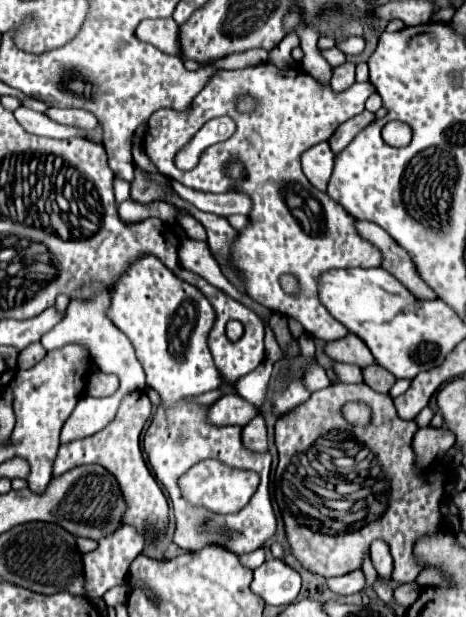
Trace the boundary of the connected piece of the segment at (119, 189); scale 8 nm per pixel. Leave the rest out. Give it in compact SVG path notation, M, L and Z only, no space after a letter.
M115 177L113 182L113 190L115 194L115 200L117 200L117 204L121 204L123 200L127 200L130 198L130 183L124 183L124 180Z

